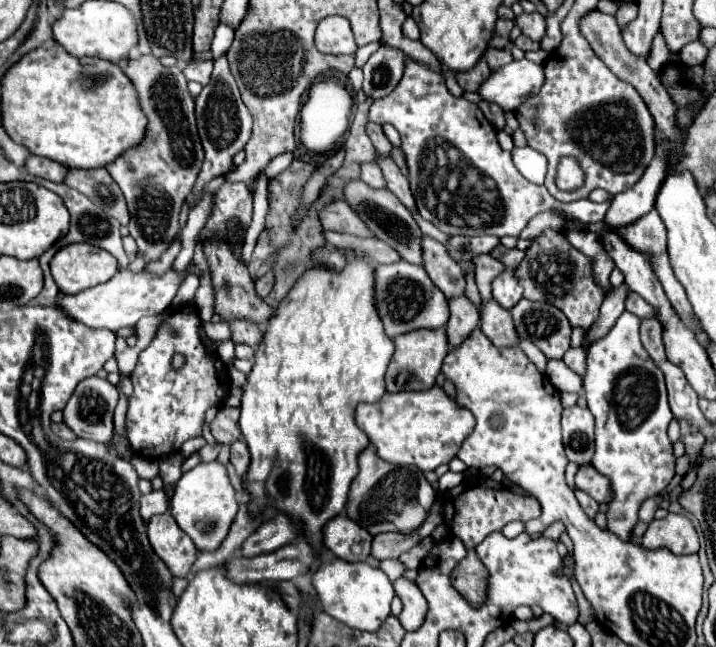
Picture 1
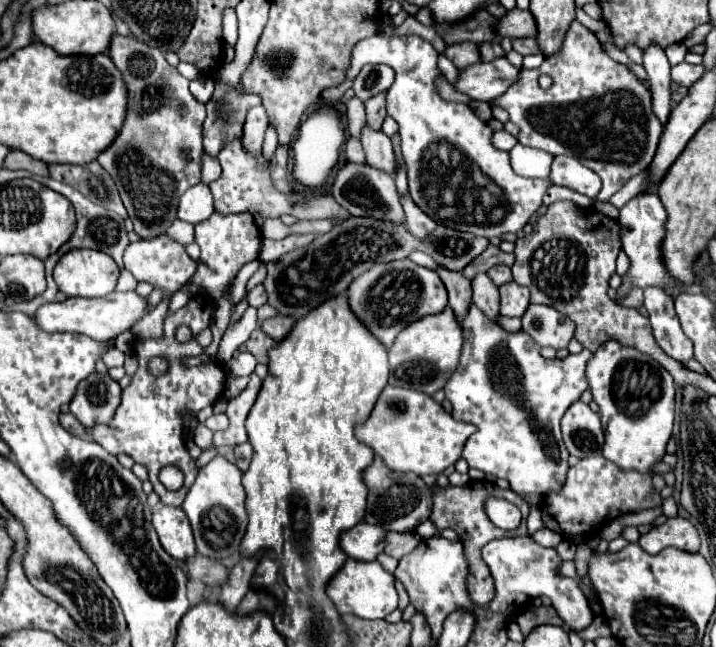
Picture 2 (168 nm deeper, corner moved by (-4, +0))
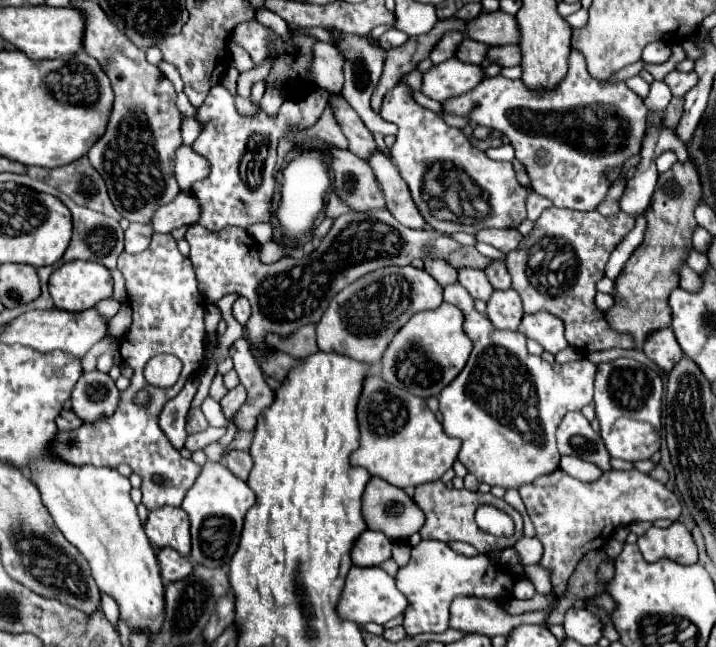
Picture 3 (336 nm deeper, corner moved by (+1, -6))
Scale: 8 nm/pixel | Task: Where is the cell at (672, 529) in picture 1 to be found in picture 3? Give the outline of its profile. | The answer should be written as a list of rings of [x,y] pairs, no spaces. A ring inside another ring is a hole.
[[[673,522],[669,528],[649,528],[639,540],[637,546],[647,562],[657,562],[661,558],[675,560],[677,564],[695,564],[697,546],[691,532],[681,524]]]

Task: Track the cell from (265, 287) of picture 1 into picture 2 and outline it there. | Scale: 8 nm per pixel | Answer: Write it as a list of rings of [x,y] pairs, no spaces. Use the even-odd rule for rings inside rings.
[[[262,284],[254,286],[254,288],[248,292],[248,302],[250,302],[250,306],[254,306],[254,308],[260,308],[262,304],[266,304],[266,300],[268,300],[268,296],[266,296],[266,290],[262,288]]]

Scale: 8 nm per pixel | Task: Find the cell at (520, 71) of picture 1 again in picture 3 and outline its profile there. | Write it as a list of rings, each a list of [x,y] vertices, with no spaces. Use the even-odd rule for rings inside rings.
[[[451,58],[431,66],[431,70],[423,74],[421,92],[441,102],[451,96],[459,96],[463,92],[473,90],[481,82],[481,78],[483,78],[481,66],[465,64],[457,58]]]

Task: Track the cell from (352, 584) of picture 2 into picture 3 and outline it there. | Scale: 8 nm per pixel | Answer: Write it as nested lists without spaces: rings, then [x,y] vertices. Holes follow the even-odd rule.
[[[353,566],[345,578],[345,586],[343,586],[343,594],[341,594],[337,610],[345,620],[353,620],[357,624],[367,624],[367,622],[385,624],[385,622],[397,618],[399,614],[403,614],[407,606],[409,606],[409,602],[397,590],[395,578],[391,578],[383,568],[379,568],[379,566],[373,566],[373,568]]]

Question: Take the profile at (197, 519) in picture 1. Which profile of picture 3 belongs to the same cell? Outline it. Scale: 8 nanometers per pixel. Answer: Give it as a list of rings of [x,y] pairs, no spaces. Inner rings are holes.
[[[207,462],[197,482],[183,500],[183,510],[189,514],[191,520],[191,538],[193,538],[191,560],[197,564],[205,564],[209,568],[229,566],[243,530],[243,516],[253,504],[255,492],[247,486],[247,482],[237,478],[221,462]]]

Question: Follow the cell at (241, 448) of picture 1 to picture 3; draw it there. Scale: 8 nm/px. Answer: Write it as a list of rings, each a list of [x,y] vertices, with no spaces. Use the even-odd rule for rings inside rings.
[[[233,450],[227,454],[225,458],[225,464],[231,468],[231,472],[235,476],[239,476],[241,480],[247,480],[251,468],[253,468],[253,460],[249,456],[249,452],[243,452],[243,450]]]

